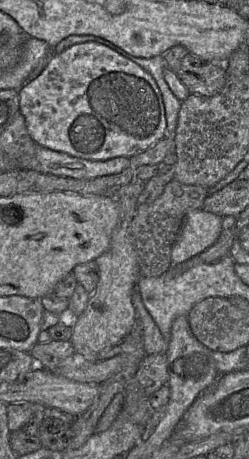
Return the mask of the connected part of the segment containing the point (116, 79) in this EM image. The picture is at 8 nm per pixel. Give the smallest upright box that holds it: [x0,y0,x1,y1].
[19,42,166,161]

